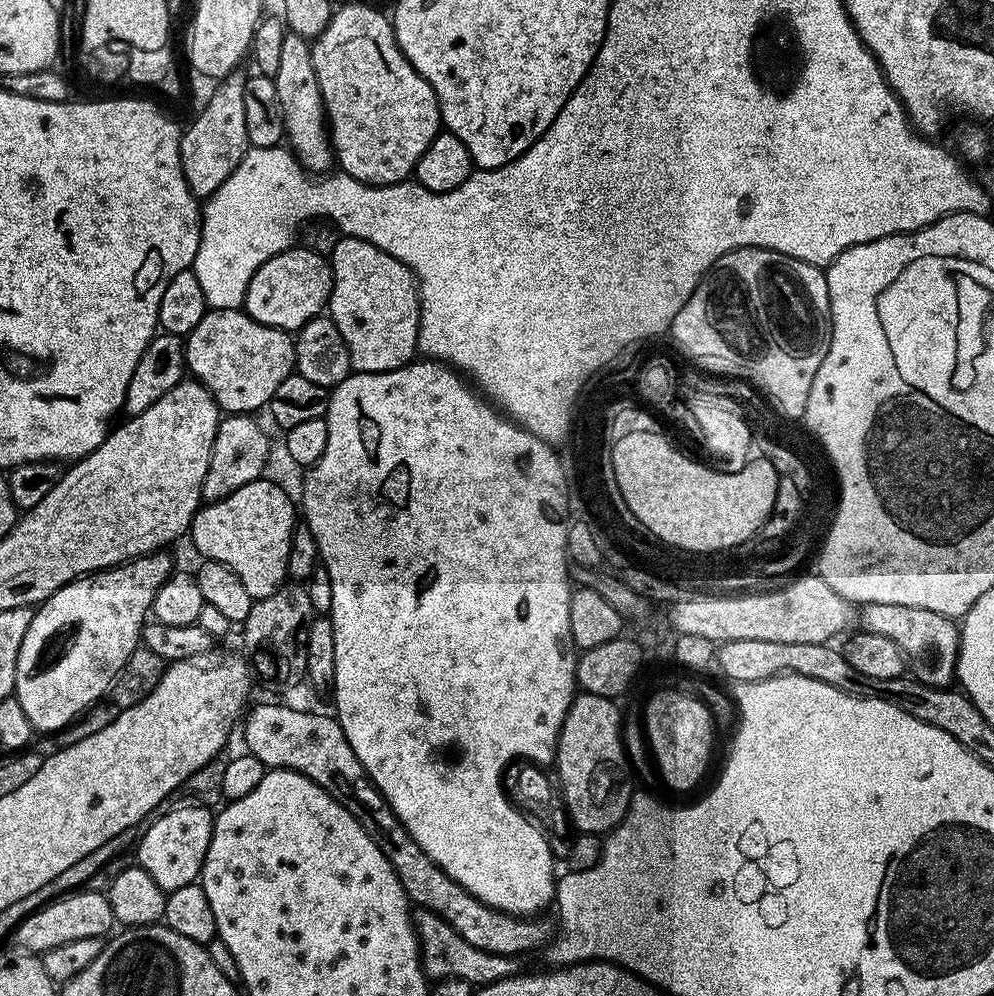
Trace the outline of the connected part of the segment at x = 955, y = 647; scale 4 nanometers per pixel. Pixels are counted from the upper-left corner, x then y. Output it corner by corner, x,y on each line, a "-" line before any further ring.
874,602
859,609
858,624
863,631
882,634
902,650
907,671
921,684
946,688
956,680
956,659
960,649
960,630
950,616
918,610
918,606
893,606
891,602

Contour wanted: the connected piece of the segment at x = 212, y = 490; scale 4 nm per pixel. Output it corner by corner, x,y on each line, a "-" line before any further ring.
228,414
216,427
216,441
212,447
210,466
202,489
205,501
225,500
234,490
265,475
264,467
268,464
268,436
260,429
260,424
248,414

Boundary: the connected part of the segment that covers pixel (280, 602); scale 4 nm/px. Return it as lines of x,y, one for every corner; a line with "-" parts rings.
300,582
285,583
265,600
257,600
250,614
242,622
244,648
251,671
268,688
287,690
301,683
308,667
308,628
312,625
314,611
307,587

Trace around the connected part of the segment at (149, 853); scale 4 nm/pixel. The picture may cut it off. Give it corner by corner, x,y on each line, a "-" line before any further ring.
193,807
161,811
158,822
135,845
135,863
142,870
146,870
146,874
150,874
150,878
154,878
154,882
158,882
158,886
166,894
197,883
200,871
204,869
214,816
207,807

